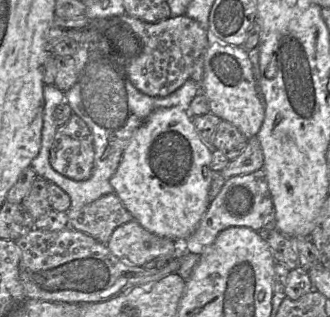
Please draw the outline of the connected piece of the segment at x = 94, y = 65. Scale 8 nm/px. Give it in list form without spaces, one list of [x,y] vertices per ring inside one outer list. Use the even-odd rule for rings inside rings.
[[[78,45],[77,51],[72,56],[76,62],[79,77],[68,91],[63,92],[53,84],[44,85],[42,143],[38,155],[31,162],[31,167],[37,175],[58,185],[69,195],[72,209],[80,209],[104,195],[114,193],[110,179],[116,172],[135,131],[153,111],[159,108],[178,107],[189,112],[191,101],[200,93],[200,84],[190,78],[166,97],[148,96],[133,86],[123,67],[115,60],[111,60],[103,52],[88,51],[88,49],[89,47]],[[64,101],[69,104],[73,113],[88,125],[92,133],[95,152],[94,166],[90,178],[84,181],[69,179],[55,171],[50,164],[50,151],[58,128],[54,119],[54,111]]]

